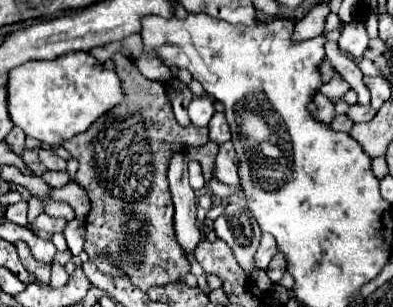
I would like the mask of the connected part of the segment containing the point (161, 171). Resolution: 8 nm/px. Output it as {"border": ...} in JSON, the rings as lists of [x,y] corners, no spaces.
{"border":[[[116,53],[112,57],[116,65],[116,73],[122,79],[124,91],[126,91],[126,103],[112,109],[104,117],[100,117],[86,133],[76,135],[70,141],[64,141],[62,147],[78,159],[80,169],[76,173],[76,183],[86,189],[90,197],[90,213],[86,219],[86,245],[84,251],[94,259],[104,253],[112,253],[120,267],[130,275],[132,283],[148,291],[154,285],[166,285],[180,281],[186,273],[190,273],[190,263],[180,251],[180,245],[174,235],[174,207],[172,197],[168,189],[168,161],[172,159],[172,153],[184,152],[188,147],[202,147],[210,141],[208,139],[208,127],[182,127],[174,119],[172,103],[166,93],[164,83],[146,79],[134,65],[134,61],[122,53]]]}

